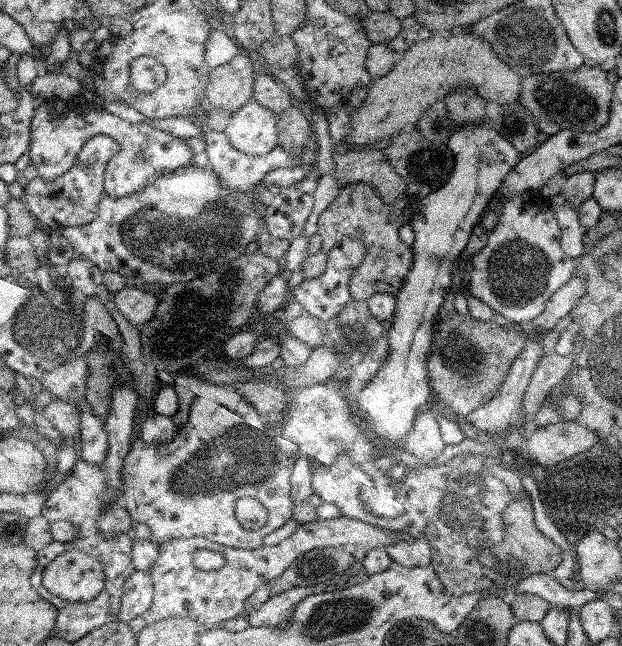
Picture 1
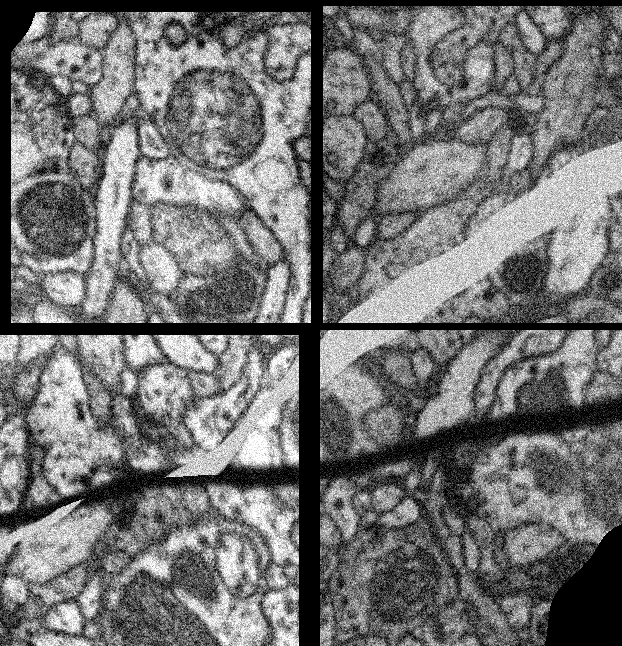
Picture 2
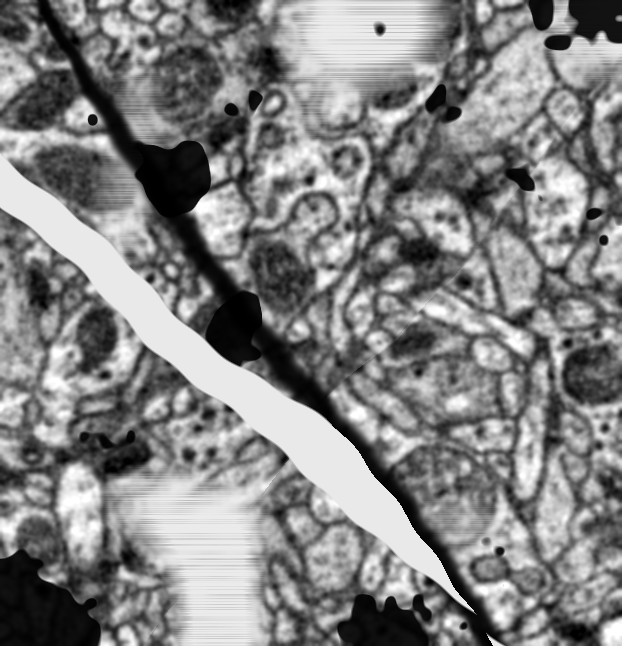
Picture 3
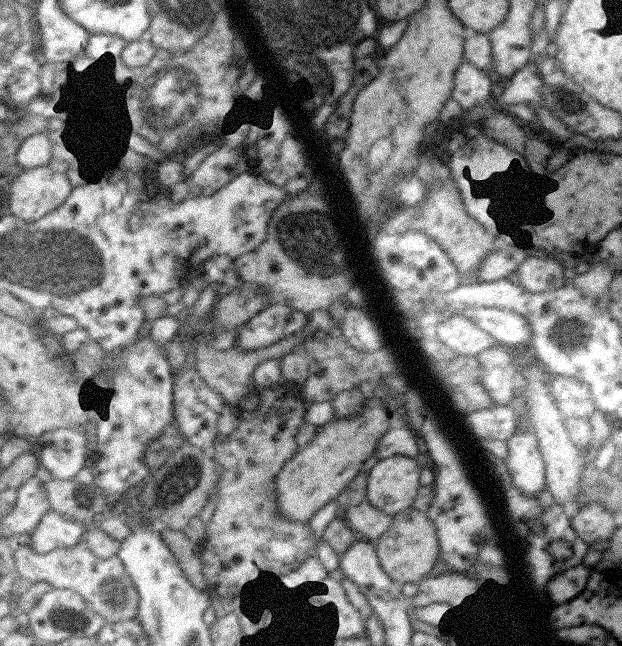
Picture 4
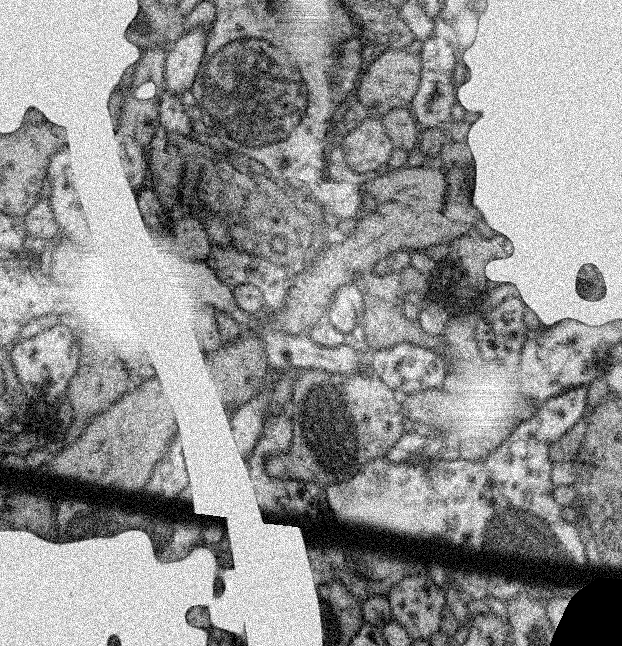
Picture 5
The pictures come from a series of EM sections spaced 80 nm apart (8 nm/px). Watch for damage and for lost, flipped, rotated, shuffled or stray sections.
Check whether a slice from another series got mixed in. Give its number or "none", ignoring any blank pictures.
none

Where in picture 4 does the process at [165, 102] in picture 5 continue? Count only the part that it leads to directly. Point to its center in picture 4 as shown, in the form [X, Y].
[495, 422]

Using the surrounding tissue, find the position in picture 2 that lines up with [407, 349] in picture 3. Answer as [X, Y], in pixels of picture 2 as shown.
[232, 291]

